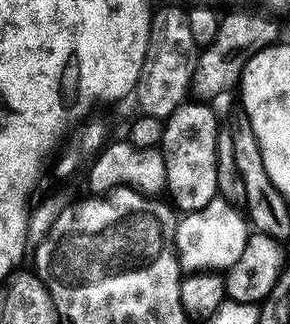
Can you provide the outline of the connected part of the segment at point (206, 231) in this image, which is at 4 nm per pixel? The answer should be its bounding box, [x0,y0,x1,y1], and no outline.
[176,199,250,272]

